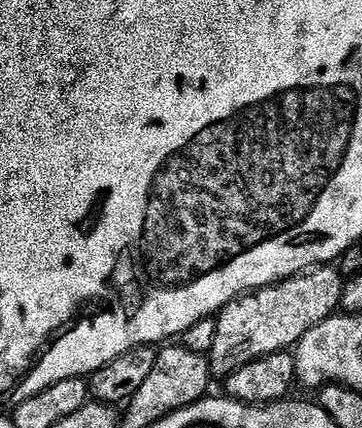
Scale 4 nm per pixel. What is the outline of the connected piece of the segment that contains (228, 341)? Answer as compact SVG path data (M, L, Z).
M332 265L313 267L299 275L291 275L281 283L245 291L230 300L215 316L216 332L210 352L211 374L226 377L250 361L295 348L300 339L314 329L314 325L337 314L345 276L339 275L336 269Z

